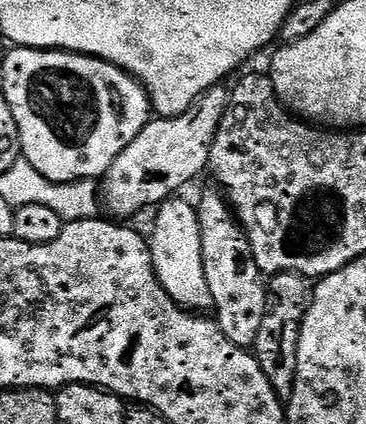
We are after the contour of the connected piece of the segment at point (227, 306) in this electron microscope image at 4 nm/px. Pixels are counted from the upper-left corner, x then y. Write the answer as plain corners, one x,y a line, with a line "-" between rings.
222,191
207,192
197,200
199,229
201,230
201,262
205,266
205,282
209,286
213,316
219,329
238,348
250,349
261,322
265,322
267,309
267,286
265,273
253,258
253,246
239,225
239,219
227,203

